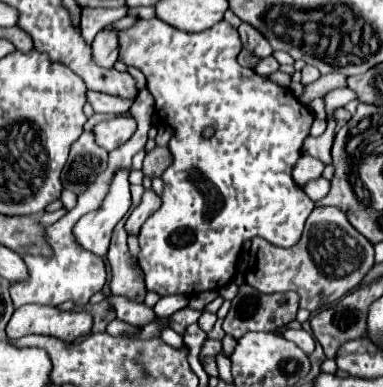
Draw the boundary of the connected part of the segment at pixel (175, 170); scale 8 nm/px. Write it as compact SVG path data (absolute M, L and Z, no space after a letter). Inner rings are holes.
M159 18L139 20L135 26L119 32L119 46L121 46L119 60L123 60L125 64L137 66L145 74L147 86L149 86L149 90L151 90L151 94L155 98L155 112L173 130L173 136L171 136L169 144L167 144L167 148L169 148L169 152L173 156L173 164L161 176L163 184L165 184L163 204L161 204L161 208L153 216L147 218L147 222L143 224L143 228L139 232L139 246L141 246L139 264L141 264L141 268L145 272L147 290L155 290L159 296L165 296L165 294L187 294L187 296L193 296L193 294L199 294L199 292L205 292L205 290L215 290L215 288L219 290L219 288L223 288L225 284L231 282L231 278L235 274L235 262L237 262L239 250L241 250L245 240L261 236L267 242L271 242L273 246L281 246L281 248L289 248L289 246L297 244L299 238L301 238L305 220L311 214L311 210L315 208L315 204L309 200L309 196L293 180L293 174L291 174L295 164L297 164L297 160L303 154L303 140L309 136L309 128L313 124L313 114L309 112L309 108L303 106L293 96L293 92L289 92L289 88L283 88L283 86L271 82L267 76L261 76L261 74L257 74L251 68L239 66L237 56L239 56L243 46L241 46L237 28L233 28L225 20L221 20L221 24L215 24L213 28L205 30L205 32L193 32L193 34L181 32L177 28L171 28L169 24L161 22ZM205 128L213 128L215 134L211 138L205 138L203 136Z

